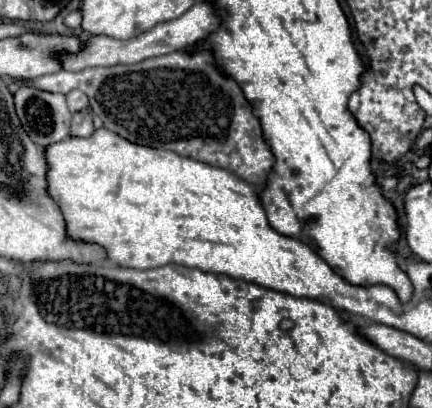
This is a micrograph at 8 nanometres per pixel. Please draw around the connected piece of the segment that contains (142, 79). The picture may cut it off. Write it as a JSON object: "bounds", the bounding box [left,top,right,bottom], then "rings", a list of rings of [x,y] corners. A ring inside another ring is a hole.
{"bounds":[32,50,274,186],"rings":[[[180,50],[128,66],[118,64],[108,68],[86,68],[82,72],[60,70],[58,74],[48,74],[38,80],[32,80],[32,86],[60,94],[68,94],[78,86],[88,96],[90,108],[102,118],[104,128],[120,134],[122,138],[134,144],[172,150],[180,156],[224,168],[254,186],[264,186],[266,174],[274,164],[274,156],[262,138],[260,122],[252,114],[252,106],[246,102],[238,84],[214,68],[210,52],[190,54],[186,50]]]}

